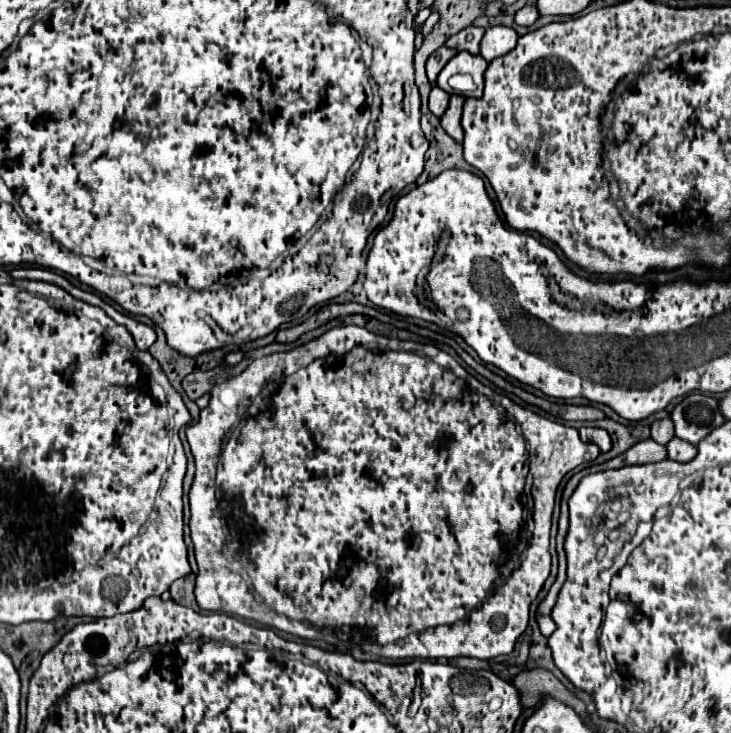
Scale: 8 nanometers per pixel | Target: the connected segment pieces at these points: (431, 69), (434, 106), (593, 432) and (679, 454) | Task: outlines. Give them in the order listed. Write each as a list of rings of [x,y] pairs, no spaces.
[[[442,46],[442,48],[438,48],[438,50],[428,58],[428,62],[426,62],[426,72],[428,72],[428,80],[430,80],[432,84],[436,84],[438,74],[442,72],[442,68],[448,64],[448,60],[450,60],[454,54],[458,54],[458,52],[452,50],[452,48],[448,48],[448,46]]]
[[[434,86],[430,92],[430,112],[434,116],[442,116],[448,108],[448,100],[450,100],[450,94],[446,94],[442,88]]]
[[[580,428],[580,438],[584,442],[594,442],[602,452],[608,452],[610,444],[612,444],[608,432],[602,428]]]
[[[672,438],[666,444],[666,448],[668,448],[668,458],[676,460],[676,462],[690,462],[698,454],[694,444],[690,444],[686,440],[680,440],[680,438]]]

